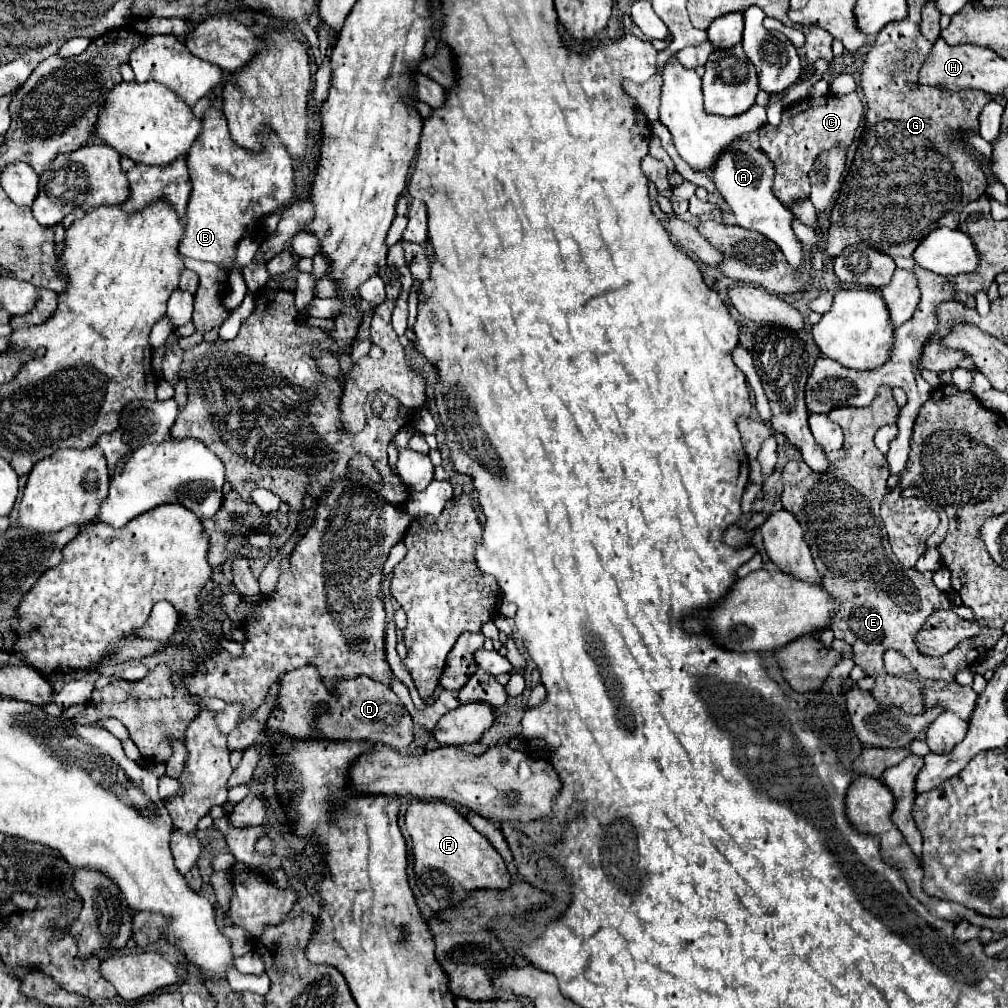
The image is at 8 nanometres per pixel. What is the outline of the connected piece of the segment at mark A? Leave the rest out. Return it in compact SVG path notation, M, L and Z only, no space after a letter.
M740 137L740 141L734 141L734 145L726 149L726 153L722 153L722 157L718 157L718 161L714 163L712 179L724 201L734 211L736 223L744 229L762 233L764 237L774 241L786 255L788 263L800 271L804 255L802 255L802 243L796 239L792 231L794 215L772 193L774 163L760 151L760 147L752 145L750 137Z

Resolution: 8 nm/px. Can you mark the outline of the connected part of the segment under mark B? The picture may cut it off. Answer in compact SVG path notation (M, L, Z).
M216 107L206 109L202 117L202 137L194 141L186 155L192 193L186 207L186 225L180 241L180 253L198 261L224 263L234 257L234 245L258 229L262 215L286 209L294 195L294 171L290 153L270 137L266 153L246 153L234 145L224 113Z

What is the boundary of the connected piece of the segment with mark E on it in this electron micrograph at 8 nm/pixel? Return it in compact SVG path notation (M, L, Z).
M882 385L868 407L838 407L828 417L844 431L844 457L834 461L834 469L826 473L814 473L804 461L788 461L780 475L780 503L792 513L808 543L816 569L822 577L822 587L838 601L838 613L830 629L834 637L852 647L852 659L874 677L874 699L886 705L896 705L904 713L922 713L922 691L910 679L900 679L884 671L882 655L886 649L896 649L908 657L916 673L926 679L954 679L956 671L974 663L976 655L990 651L1002 637L1002 629L984 629L982 635L966 639L942 657L924 657L914 647L914 635L924 621L938 609L952 609L956 615L966 615L968 607L956 607L950 603L934 581L932 573L918 573L916 569L904 569L890 545L886 527L880 519L880 501L888 493L886 479L890 477L886 457L874 445L874 433L882 425L892 425L898 417L898 405L892 397L892 389Z

